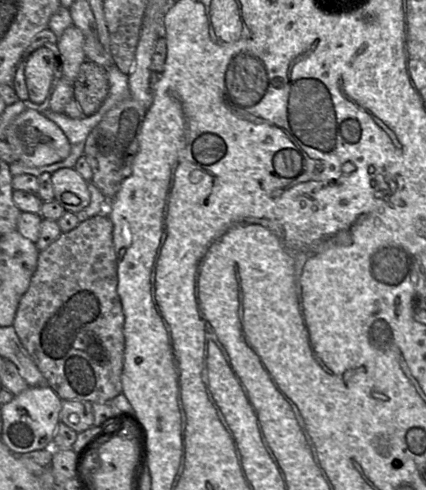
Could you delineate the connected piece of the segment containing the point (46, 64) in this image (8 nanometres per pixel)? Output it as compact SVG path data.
M41 47L27 59L24 69L30 101L41 104L50 95L54 83L54 54Z

